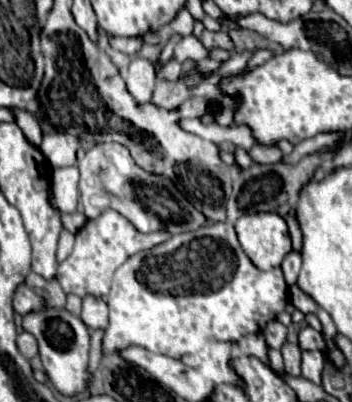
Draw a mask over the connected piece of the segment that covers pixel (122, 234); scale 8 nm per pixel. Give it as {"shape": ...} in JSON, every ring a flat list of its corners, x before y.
{"shape":[[105,210,99,218,87,220,87,224,77,232,75,248,69,254,67,260,59,264,57,280,65,294,77,294,77,296,95,296,95,298,105,298,109,294,111,286,111,276,127,256,141,252,141,250,151,250,153,246,165,242,171,234,169,232,151,232,151,234,141,234,137,232,123,216,119,216,115,210]]}

